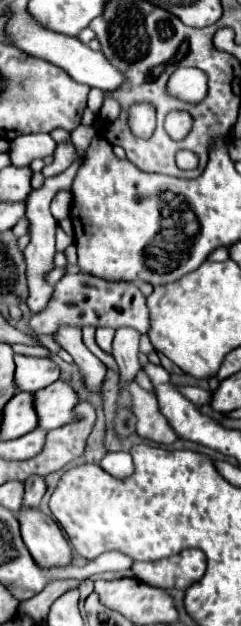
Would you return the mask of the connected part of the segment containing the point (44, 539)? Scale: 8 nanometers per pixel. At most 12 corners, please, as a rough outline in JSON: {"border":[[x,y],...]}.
{"border":[[22,507],[22,539],[38,565],[70,563],[72,549],[52,517]]}

